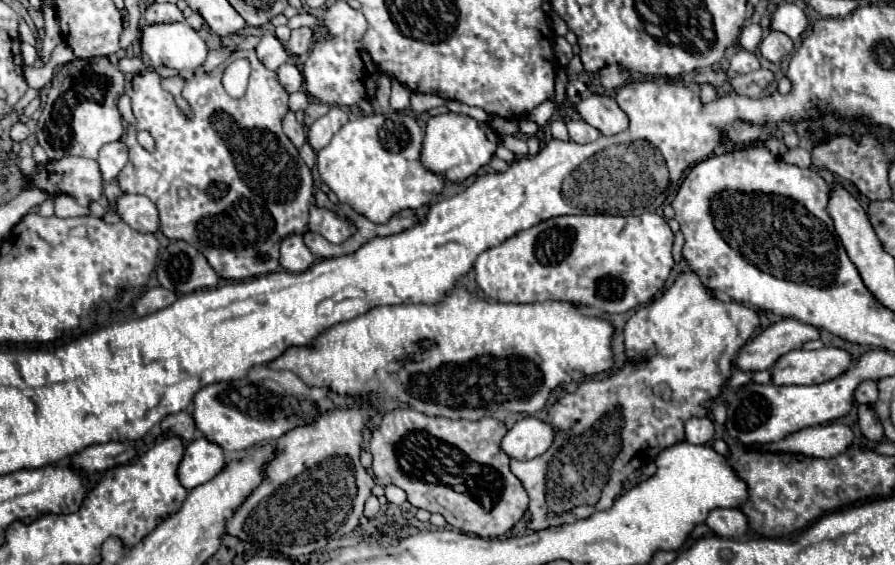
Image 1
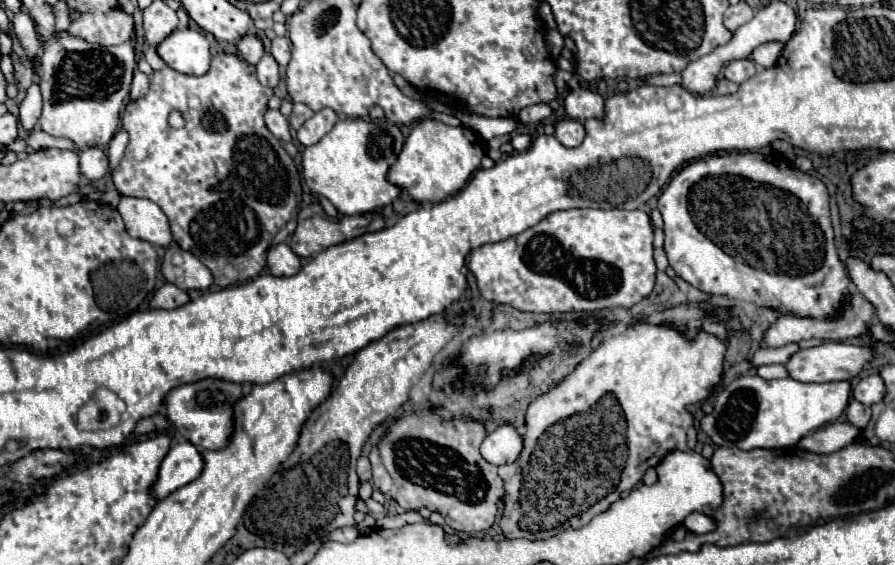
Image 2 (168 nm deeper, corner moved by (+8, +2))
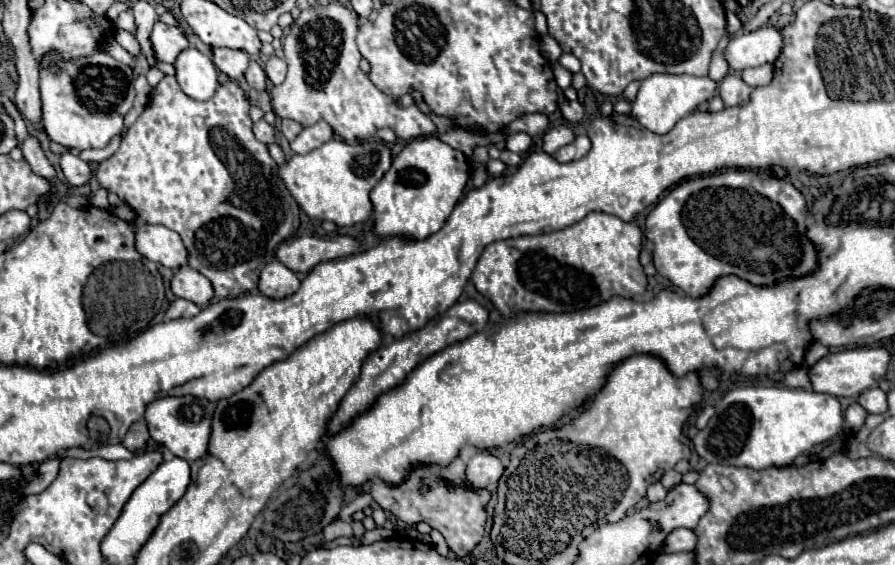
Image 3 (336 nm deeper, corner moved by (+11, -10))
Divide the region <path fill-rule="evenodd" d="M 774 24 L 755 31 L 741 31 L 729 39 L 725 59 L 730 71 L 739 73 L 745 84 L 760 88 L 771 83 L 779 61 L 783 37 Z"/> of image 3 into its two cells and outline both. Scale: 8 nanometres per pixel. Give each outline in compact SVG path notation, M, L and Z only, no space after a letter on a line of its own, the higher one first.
M774 24L755 31L741 31L729 39L725 59L730 71L740 73L742 69L764 64L776 65L783 46L783 37Z
M764 64L759 67L742 69L739 76L745 84L753 88L760 88L771 83L775 65Z

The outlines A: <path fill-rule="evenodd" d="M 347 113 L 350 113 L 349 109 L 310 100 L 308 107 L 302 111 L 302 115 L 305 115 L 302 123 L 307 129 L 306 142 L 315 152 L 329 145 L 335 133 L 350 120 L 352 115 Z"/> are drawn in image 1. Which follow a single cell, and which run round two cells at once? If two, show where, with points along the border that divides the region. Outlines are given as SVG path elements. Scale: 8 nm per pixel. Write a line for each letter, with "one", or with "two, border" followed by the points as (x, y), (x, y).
A: two, border (330, 106), (326, 113), (320, 116), (307, 129)

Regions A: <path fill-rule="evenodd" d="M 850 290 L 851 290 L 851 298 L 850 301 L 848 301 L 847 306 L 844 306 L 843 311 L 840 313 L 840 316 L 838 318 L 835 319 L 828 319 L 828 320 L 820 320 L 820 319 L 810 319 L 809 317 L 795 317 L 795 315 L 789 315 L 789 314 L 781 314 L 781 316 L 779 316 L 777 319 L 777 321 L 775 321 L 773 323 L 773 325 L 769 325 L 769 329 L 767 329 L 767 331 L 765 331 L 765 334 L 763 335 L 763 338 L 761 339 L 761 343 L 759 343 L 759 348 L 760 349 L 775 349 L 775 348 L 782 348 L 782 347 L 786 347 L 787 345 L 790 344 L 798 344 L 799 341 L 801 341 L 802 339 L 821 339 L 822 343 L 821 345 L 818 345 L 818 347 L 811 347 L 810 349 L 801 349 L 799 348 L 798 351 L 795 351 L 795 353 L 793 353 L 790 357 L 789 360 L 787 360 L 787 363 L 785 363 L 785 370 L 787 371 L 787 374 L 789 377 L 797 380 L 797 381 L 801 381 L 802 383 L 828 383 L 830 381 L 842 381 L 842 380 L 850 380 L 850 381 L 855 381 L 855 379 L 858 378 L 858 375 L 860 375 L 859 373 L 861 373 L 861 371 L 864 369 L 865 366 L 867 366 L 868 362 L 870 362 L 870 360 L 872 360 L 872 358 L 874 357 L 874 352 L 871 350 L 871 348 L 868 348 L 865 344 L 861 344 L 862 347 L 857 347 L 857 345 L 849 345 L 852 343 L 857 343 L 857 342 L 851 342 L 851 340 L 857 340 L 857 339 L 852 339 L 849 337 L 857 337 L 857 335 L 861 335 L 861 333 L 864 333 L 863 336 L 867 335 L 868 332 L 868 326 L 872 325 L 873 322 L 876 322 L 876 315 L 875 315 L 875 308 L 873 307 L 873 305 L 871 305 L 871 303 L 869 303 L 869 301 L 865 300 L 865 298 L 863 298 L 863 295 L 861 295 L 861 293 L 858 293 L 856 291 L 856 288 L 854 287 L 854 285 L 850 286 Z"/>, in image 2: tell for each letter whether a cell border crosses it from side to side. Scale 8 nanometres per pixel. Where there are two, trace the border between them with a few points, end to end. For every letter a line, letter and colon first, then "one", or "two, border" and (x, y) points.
A: two, border (822, 341), (827, 339), (850, 341)

